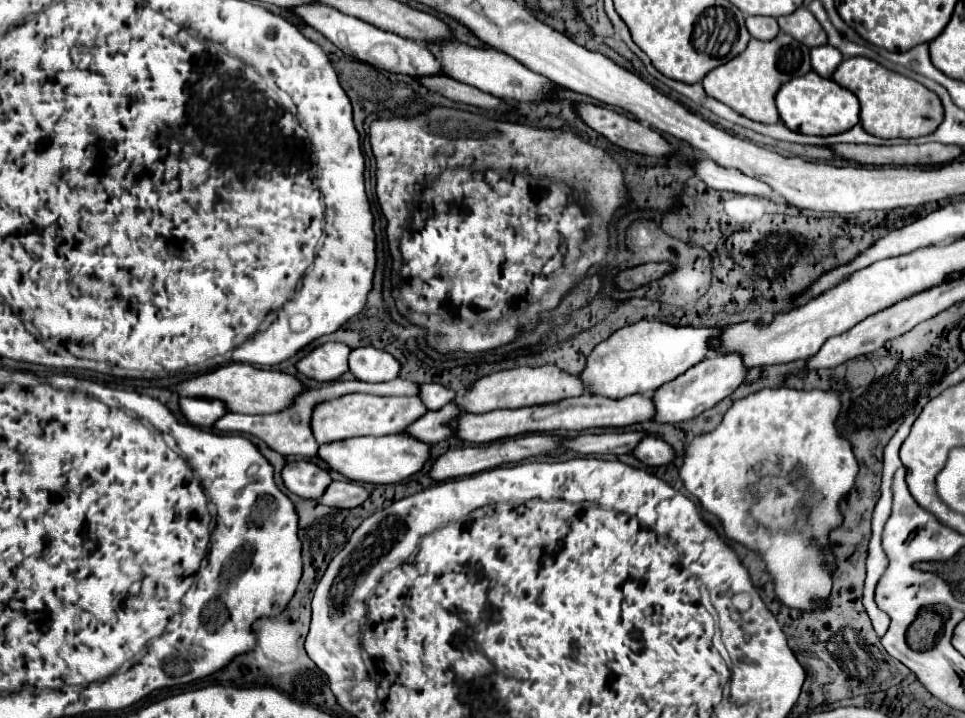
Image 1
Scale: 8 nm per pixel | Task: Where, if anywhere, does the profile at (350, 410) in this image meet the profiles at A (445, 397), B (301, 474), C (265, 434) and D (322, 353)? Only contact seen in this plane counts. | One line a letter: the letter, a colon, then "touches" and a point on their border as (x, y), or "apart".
A: touches (422, 402)
B: apart
C: touches (347, 394)
D: apart

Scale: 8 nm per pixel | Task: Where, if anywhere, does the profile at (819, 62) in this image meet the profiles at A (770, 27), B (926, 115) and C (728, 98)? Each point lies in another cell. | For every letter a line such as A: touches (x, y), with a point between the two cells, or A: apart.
A: apart
B: touches (836, 67)
C: touches (810, 58)

